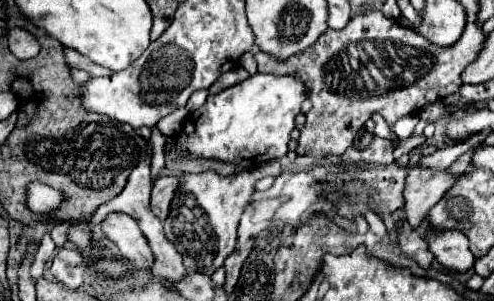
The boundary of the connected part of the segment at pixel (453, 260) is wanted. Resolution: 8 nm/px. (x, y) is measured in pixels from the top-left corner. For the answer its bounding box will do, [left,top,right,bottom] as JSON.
[423,221,475,273]

